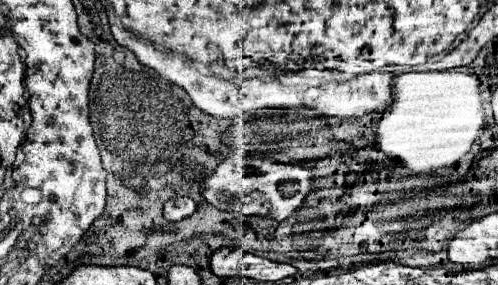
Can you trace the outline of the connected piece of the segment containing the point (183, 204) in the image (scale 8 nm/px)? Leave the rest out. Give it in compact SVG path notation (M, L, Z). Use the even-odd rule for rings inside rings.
M171 198L165 202L163 206L163 216L165 220L171 220L171 222L179 222L187 216L191 216L195 212L197 204L191 200L191 198Z

